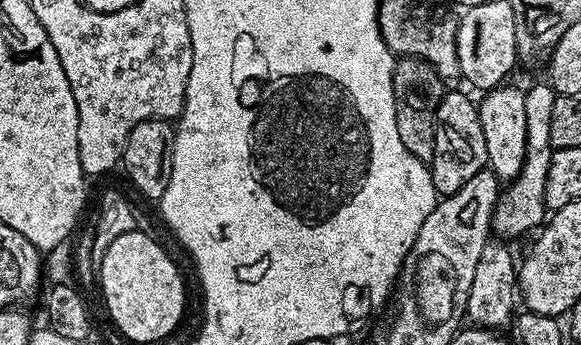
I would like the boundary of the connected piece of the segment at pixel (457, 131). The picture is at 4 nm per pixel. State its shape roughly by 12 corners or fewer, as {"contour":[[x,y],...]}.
{"contour":[[445,91],[432,184],[452,196],[488,163],[477,101]]}

